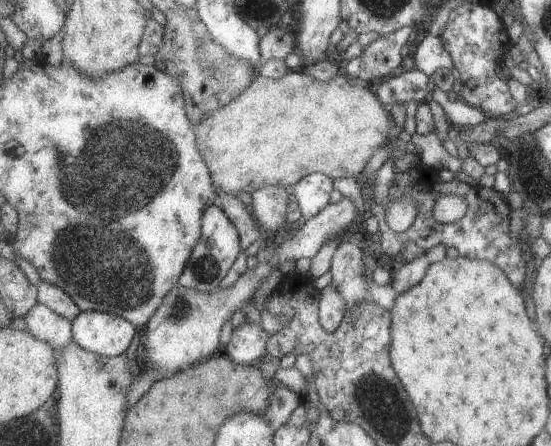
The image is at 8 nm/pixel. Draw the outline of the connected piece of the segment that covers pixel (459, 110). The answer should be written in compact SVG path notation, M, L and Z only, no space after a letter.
M437 87L433 88L432 96L443 108L448 121L454 127L477 126L481 124L487 116L480 109L471 106L467 101L458 97L455 102L449 100L447 93Z

